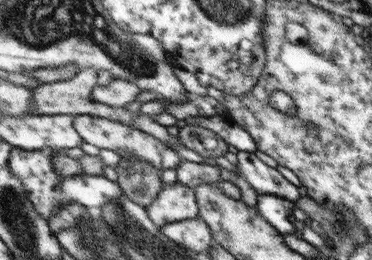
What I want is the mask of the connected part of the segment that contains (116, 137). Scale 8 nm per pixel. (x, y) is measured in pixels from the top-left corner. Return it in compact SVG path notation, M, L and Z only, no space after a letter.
M79 115L73 117L73 127L80 133L81 139L84 142L101 149L107 149L114 151L123 156L123 154L131 154L139 160L144 160L150 163L153 168L157 170L177 169L182 159L179 157L176 151L169 149L159 139L155 139L147 133L143 133L139 129L131 129L121 123L115 123L115 121L109 121L109 119L103 119L92 115Z

